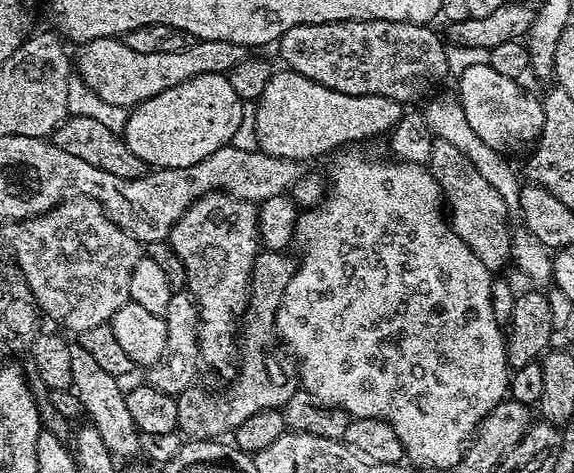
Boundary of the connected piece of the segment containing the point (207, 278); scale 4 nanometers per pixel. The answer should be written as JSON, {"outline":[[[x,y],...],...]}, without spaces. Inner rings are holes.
{"outline":[[[208,194],[183,212],[177,223],[171,228],[167,246],[177,253],[181,266],[185,269],[185,278],[189,281],[188,293],[197,304],[197,341],[201,348],[200,361],[213,370],[225,370],[234,365],[239,352],[239,319],[244,315],[249,302],[249,281],[251,268],[255,264],[257,251],[262,249],[257,223],[257,206],[254,203],[236,198],[230,194]]]}

